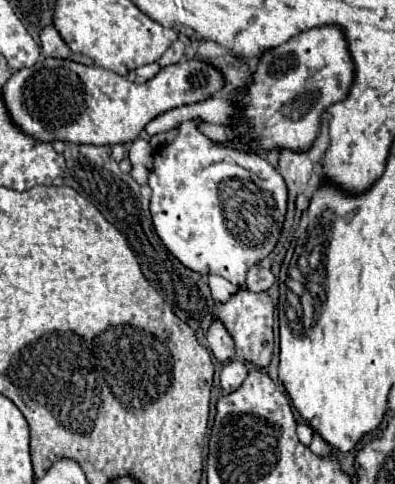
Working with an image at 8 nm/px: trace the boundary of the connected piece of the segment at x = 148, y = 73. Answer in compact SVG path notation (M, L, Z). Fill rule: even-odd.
M151 63L151 65L137 67L135 71L131 71L131 73L127 75L127 79L133 81L133 83L145 83L145 81L149 81L151 77L155 77L157 73L159 73L159 65L157 65L157 63Z

